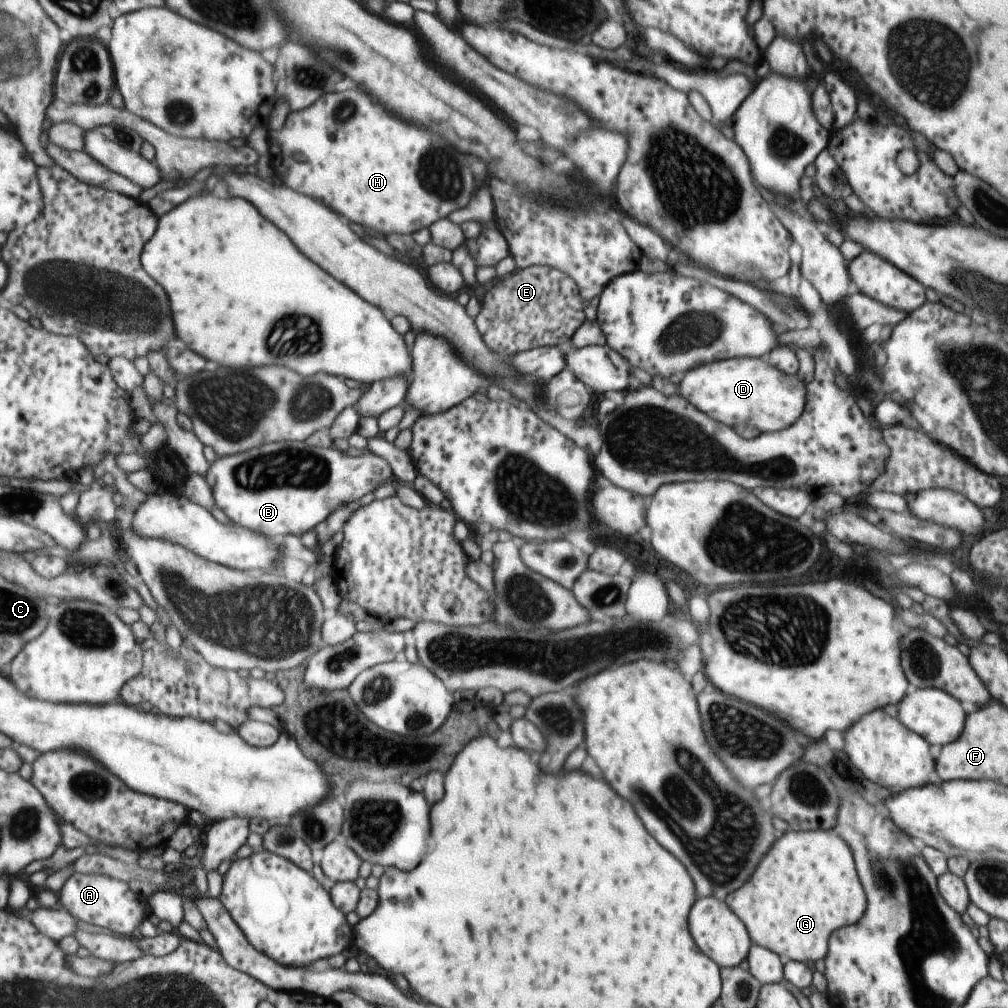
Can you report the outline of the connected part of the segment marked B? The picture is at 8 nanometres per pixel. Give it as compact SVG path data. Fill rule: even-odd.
M299 441L265 444L235 456L218 458L206 479L216 506L233 523L275 539L287 535L300 537L319 527L335 510L367 499L390 476L389 464L371 451L353 457L331 446L309 446Z

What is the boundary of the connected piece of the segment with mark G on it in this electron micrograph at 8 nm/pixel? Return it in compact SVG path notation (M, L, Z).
M832 829L789 830L777 836L749 882L727 894L724 901L749 924L753 944L777 953L782 961L799 961L812 967L828 954L832 932L855 924L863 916L866 896L855 874L855 855L838 833Z

